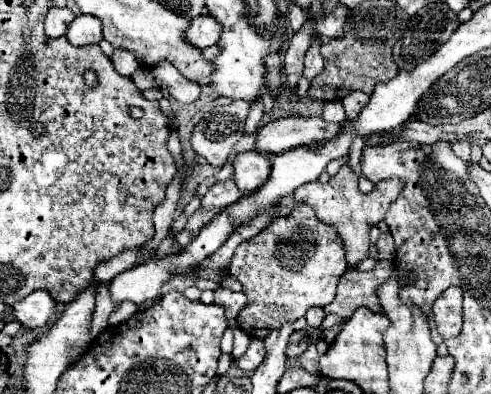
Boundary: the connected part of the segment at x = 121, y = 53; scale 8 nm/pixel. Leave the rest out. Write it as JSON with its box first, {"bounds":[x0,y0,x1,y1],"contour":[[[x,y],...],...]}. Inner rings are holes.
{"bounds":[111,50,139,76],"contour":[[[115,50],[111,56],[111,62],[121,76],[133,76],[133,72],[139,68],[139,62],[127,50]]]}

